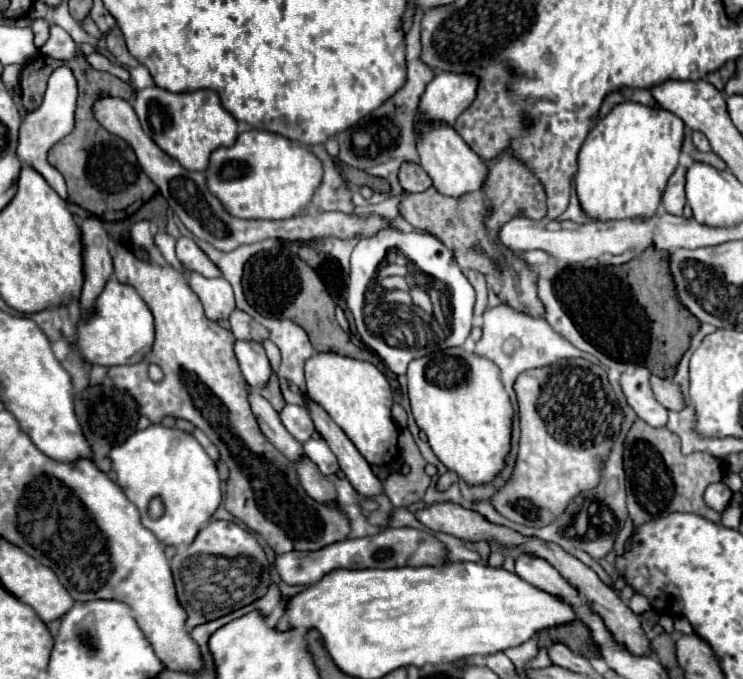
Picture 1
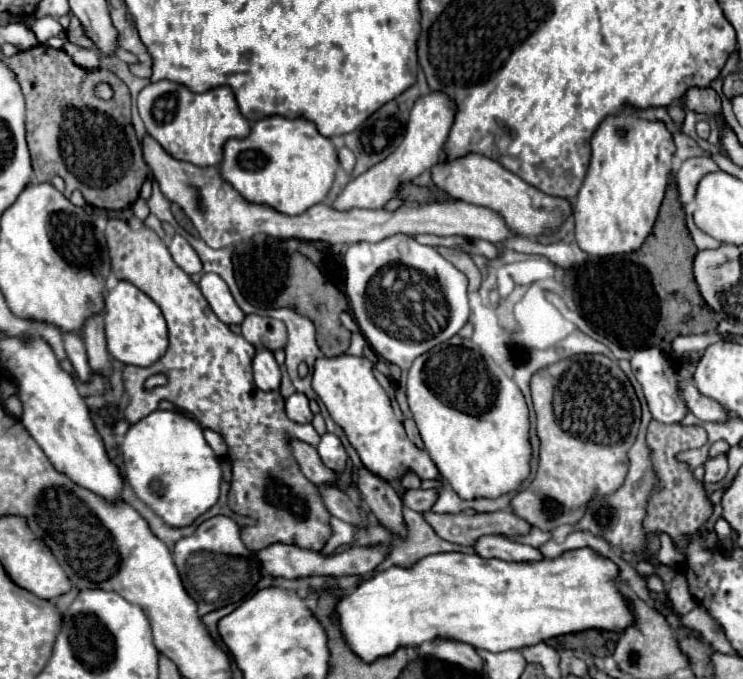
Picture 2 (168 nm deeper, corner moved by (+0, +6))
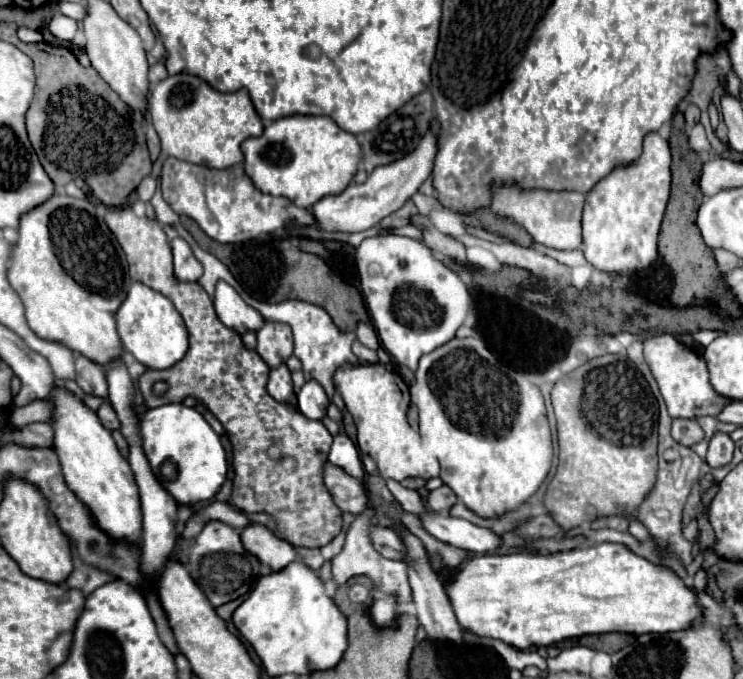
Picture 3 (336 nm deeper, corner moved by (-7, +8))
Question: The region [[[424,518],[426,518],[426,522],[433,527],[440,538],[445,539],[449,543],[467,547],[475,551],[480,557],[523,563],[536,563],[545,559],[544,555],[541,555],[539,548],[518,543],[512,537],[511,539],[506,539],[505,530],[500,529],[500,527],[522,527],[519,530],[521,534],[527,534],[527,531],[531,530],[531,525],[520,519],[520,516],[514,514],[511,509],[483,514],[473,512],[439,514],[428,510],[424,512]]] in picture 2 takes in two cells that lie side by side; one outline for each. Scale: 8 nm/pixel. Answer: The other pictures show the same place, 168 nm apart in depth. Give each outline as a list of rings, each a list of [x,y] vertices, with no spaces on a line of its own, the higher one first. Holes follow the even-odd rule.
[[[509,510],[495,513],[463,512],[458,514],[439,514],[424,512],[424,518],[440,538],[449,543],[461,545],[472,550],[476,540],[484,535],[504,534],[500,527],[522,527],[521,534],[527,534],[531,525]]]
[[[506,534],[484,535],[476,540],[472,551],[475,551],[480,557],[509,562],[536,563],[545,559],[539,548],[518,543],[512,537],[506,539],[506,536]]]

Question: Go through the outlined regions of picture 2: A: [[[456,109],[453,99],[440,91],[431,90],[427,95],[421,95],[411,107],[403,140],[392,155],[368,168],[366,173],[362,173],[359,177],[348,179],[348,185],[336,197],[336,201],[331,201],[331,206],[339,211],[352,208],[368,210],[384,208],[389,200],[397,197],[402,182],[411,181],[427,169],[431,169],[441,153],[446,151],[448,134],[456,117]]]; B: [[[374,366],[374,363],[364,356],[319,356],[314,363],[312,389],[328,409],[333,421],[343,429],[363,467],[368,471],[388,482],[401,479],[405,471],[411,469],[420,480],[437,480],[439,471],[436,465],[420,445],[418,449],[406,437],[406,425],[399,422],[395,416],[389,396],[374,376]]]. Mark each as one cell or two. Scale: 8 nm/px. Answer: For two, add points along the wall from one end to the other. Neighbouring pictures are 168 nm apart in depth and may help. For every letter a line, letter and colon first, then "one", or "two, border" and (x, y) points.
A: one
B: one

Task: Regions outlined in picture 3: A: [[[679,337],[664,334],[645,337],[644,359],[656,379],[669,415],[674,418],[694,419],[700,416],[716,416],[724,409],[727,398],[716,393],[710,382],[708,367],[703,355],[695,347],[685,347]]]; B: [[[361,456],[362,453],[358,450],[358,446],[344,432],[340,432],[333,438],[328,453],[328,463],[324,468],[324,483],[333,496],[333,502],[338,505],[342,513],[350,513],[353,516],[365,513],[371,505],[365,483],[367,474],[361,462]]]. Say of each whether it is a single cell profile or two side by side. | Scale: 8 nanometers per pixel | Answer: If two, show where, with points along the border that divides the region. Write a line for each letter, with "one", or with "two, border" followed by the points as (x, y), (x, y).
A: one
B: two, border (328, 462), (339, 466), (352, 476), (364, 481)

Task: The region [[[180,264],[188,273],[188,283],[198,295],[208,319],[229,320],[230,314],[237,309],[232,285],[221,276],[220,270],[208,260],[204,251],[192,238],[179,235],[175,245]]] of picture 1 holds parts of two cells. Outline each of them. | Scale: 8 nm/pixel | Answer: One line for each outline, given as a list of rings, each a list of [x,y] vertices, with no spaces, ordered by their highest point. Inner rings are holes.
[[[179,235],[175,245],[176,255],[186,273],[196,272],[203,277],[220,277],[221,272],[212,261],[208,260],[204,251],[196,245],[192,238]]]
[[[196,272],[188,273],[188,283],[198,295],[208,319],[229,320],[230,314],[237,309],[232,285],[224,277],[208,278]]]

